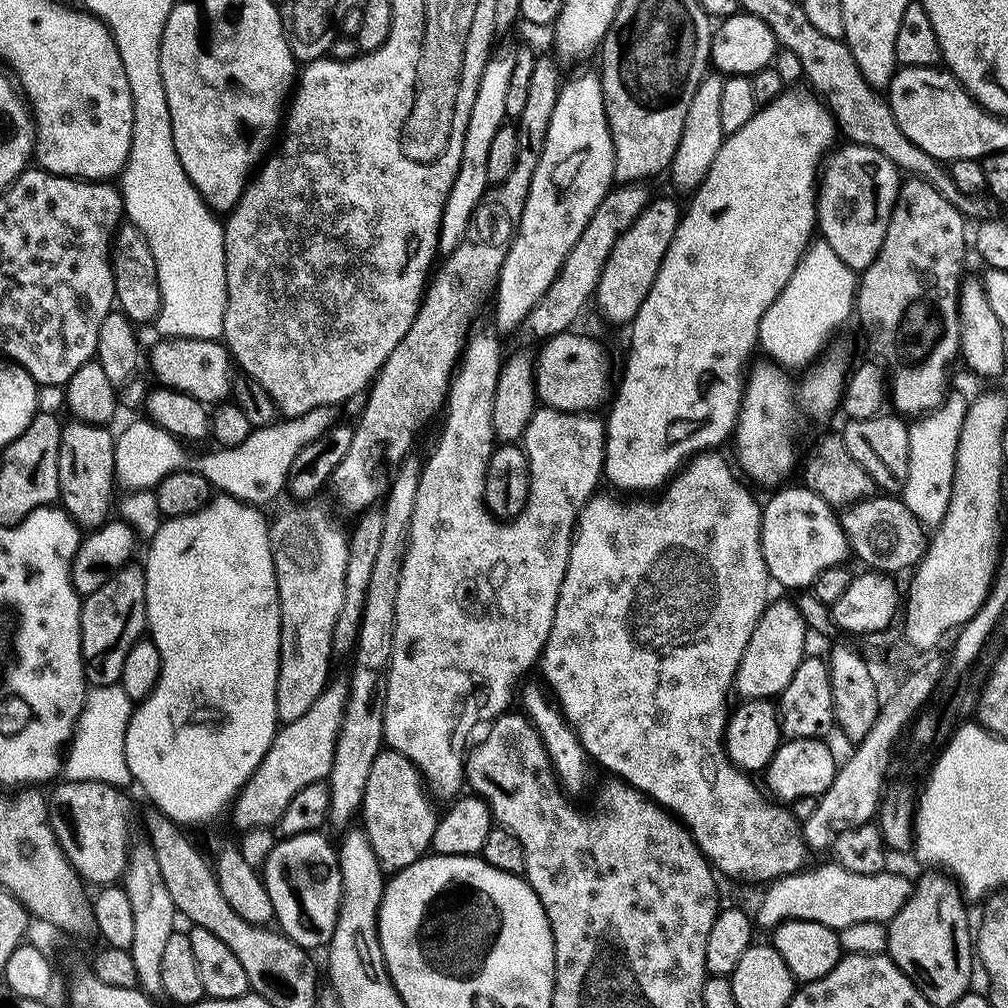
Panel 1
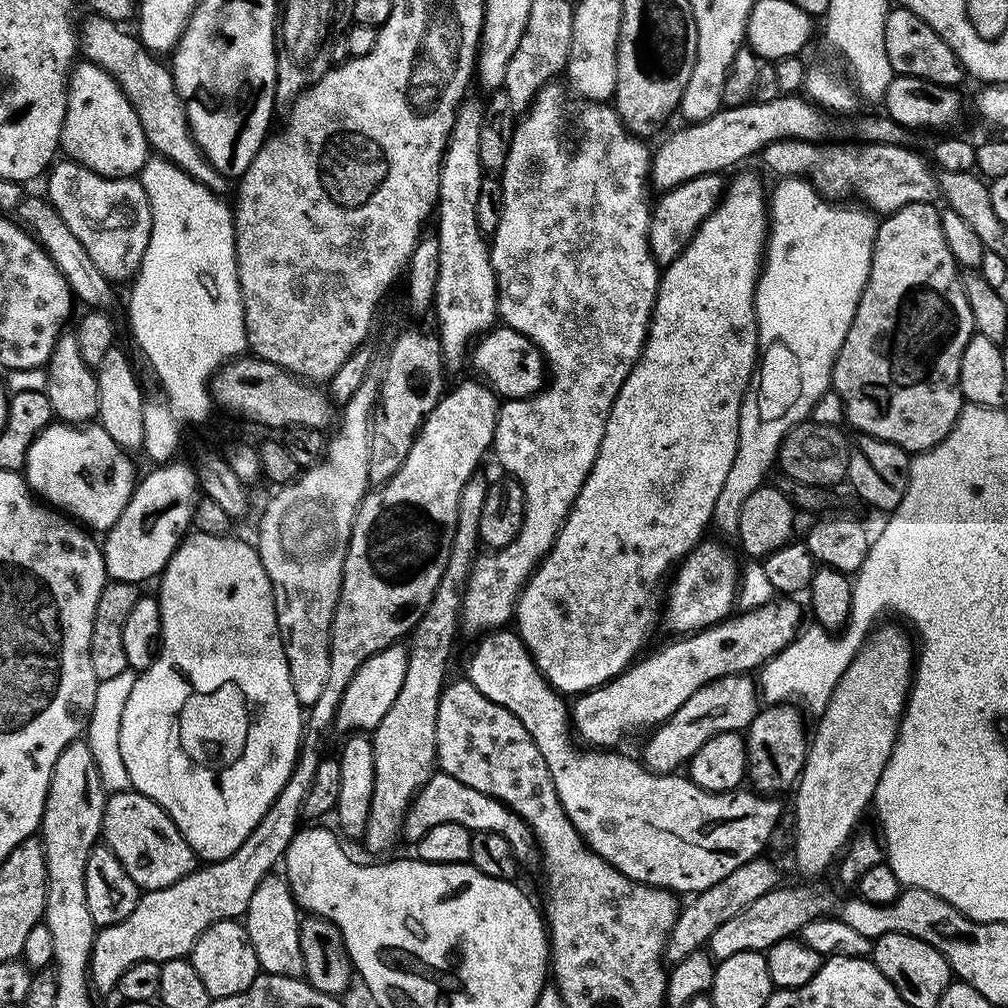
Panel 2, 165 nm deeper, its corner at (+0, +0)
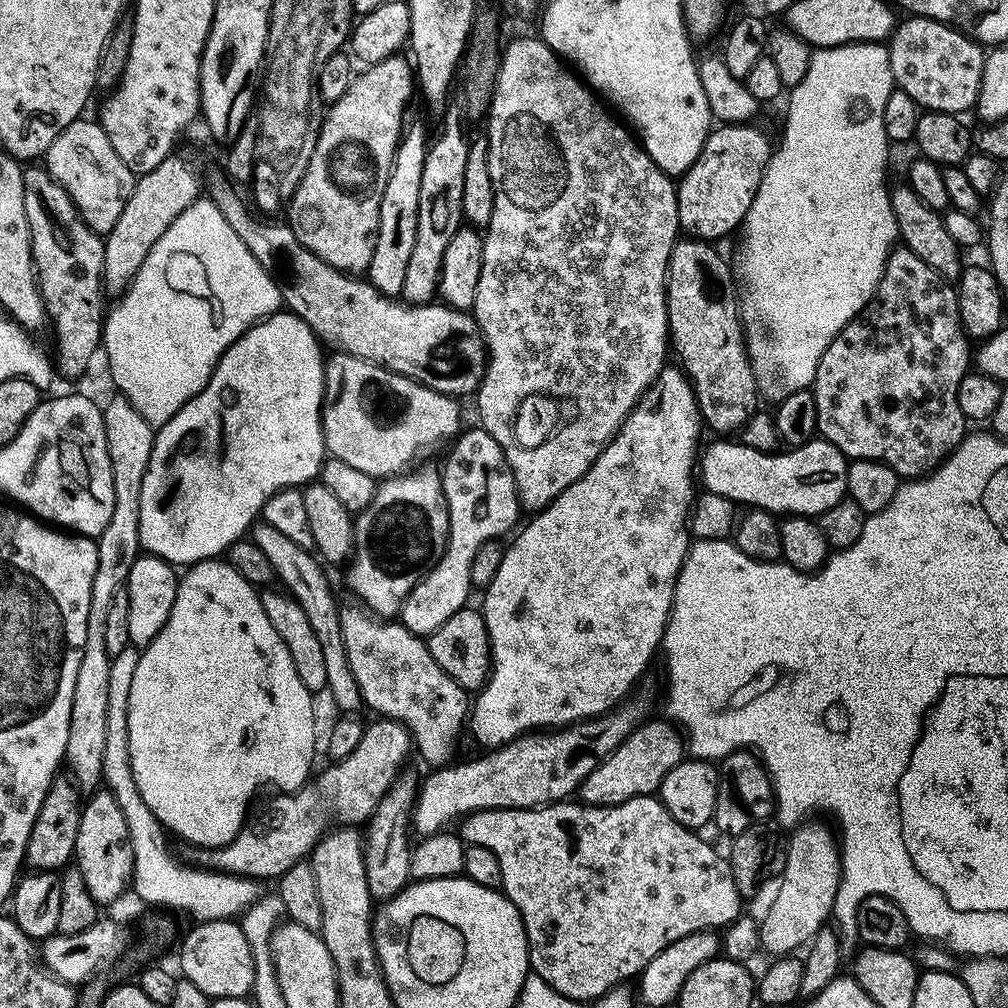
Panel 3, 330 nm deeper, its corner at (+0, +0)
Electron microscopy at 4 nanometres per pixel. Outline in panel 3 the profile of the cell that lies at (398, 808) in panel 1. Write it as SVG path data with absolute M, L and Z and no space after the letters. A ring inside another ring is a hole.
M655 795L635 796L621 804L585 804L583 802L546 804L542 808L499 808L472 812L458 824L458 835L465 845L476 845L492 851L500 863L502 891L514 907L520 911L524 933L528 935L528 967L542 982L546 982L558 994L571 1000L591 1002L611 988L621 987L628 979L639 977L644 967L666 946L686 938L686 934L723 930L742 915L742 897L734 886L732 871L727 859L720 856L691 828L683 828L664 809L663 802Z

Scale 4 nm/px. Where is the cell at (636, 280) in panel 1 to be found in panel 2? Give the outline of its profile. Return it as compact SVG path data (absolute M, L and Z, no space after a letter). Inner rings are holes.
M715 172L702 174L696 178L690 178L688 182L682 182L678 186L667 189L660 201L653 203L650 208L648 222L648 245L652 251L652 257L661 266L673 264L682 254L682 250L694 238L694 234L700 228L708 215L713 212L724 195L726 180L723 175Z

